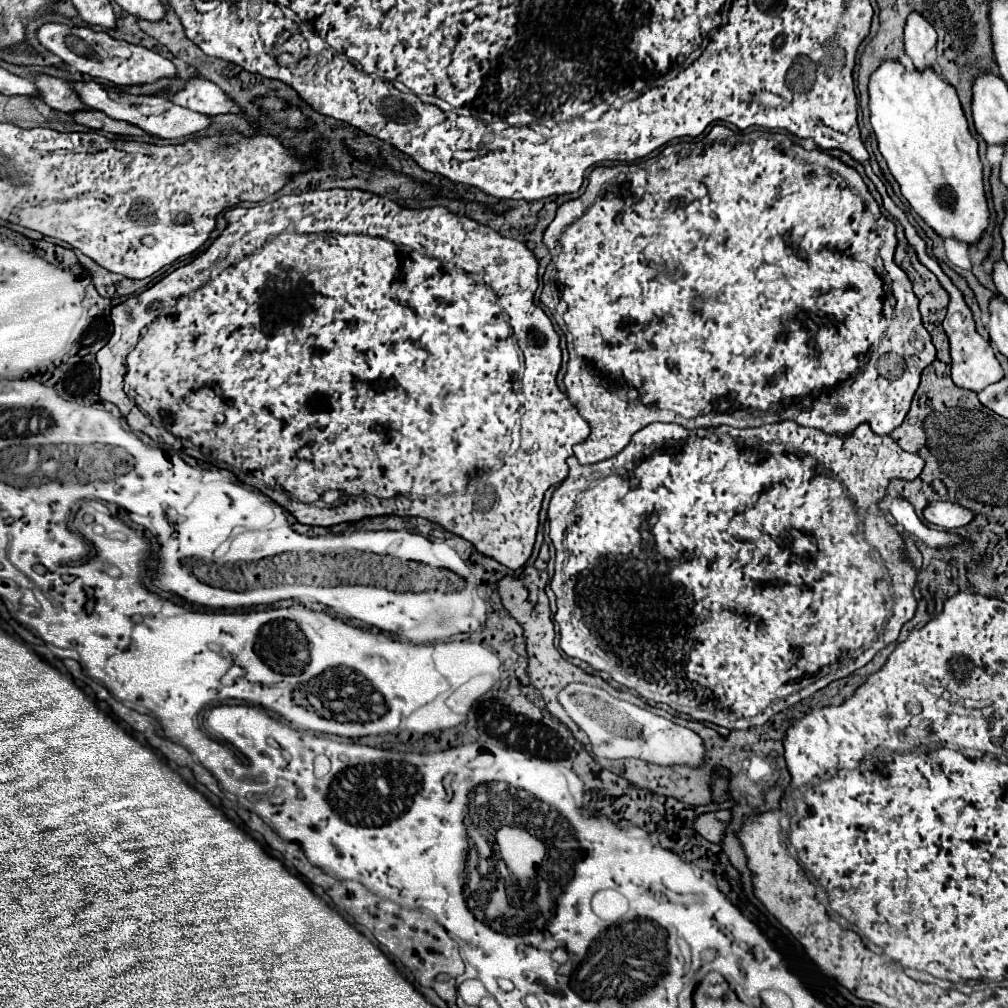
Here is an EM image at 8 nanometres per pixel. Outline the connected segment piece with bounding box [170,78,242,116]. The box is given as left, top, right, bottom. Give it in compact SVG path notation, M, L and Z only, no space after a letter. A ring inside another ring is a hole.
M194 78L186 84L182 92L170 98L172 102L190 108L200 114L216 116L216 114L242 114L242 108L226 96L214 82L204 78Z

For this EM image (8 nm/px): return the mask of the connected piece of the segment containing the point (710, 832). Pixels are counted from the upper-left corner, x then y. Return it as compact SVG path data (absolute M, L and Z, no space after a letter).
M728 810L704 812L704 814L700 814L700 816L694 820L692 828L694 828L702 838L706 838L708 842L718 844L718 842L722 840L722 832L724 832L728 820L730 820L730 812L728 812Z

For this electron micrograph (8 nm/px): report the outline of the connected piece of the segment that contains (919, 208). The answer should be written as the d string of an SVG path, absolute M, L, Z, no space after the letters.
M886 60L870 78L870 122L878 140L878 148L902 188L902 196L922 216L922 220L940 236L954 238L966 246L982 240L988 228L988 202L982 182L982 162L978 156L978 142L968 130L956 90L940 80L934 70L908 72L900 62Z

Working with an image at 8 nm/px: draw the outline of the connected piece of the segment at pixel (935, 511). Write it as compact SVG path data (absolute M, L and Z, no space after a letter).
M934 500L928 510L924 510L924 518L930 524L942 526L942 528L960 528L966 526L974 520L974 512L954 504L954 502L944 502L944 500Z

